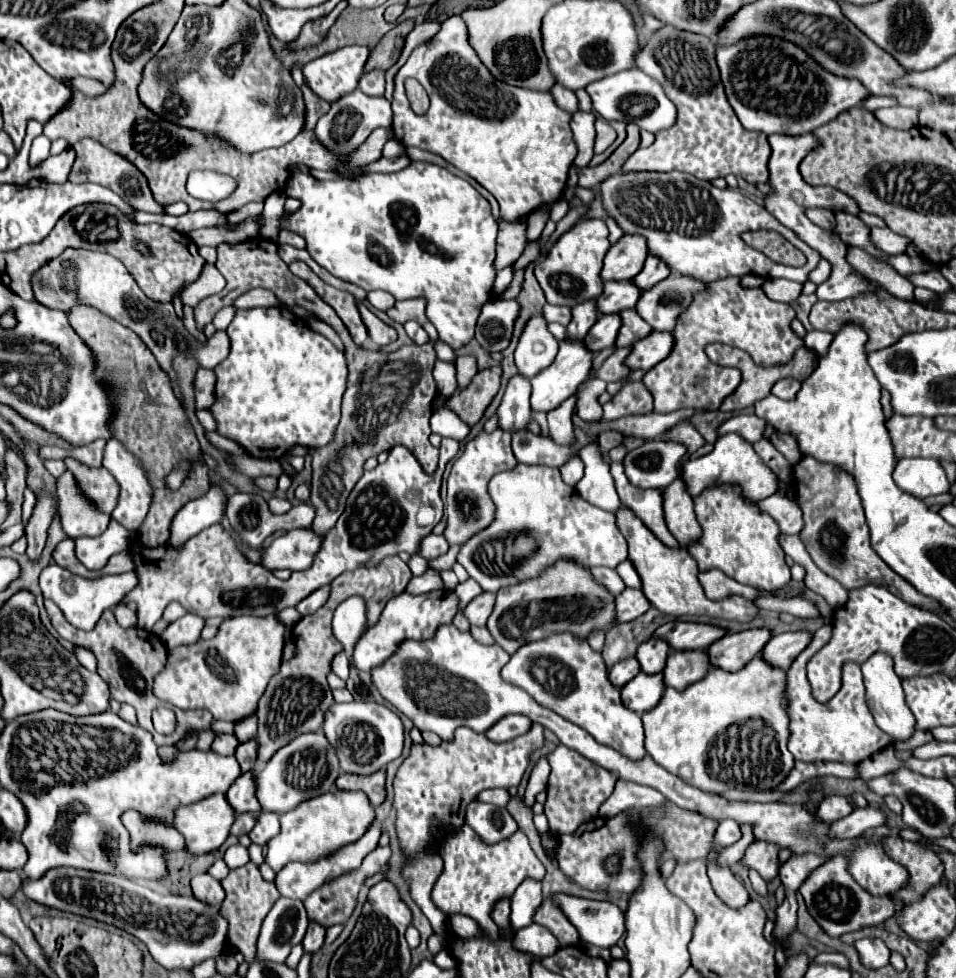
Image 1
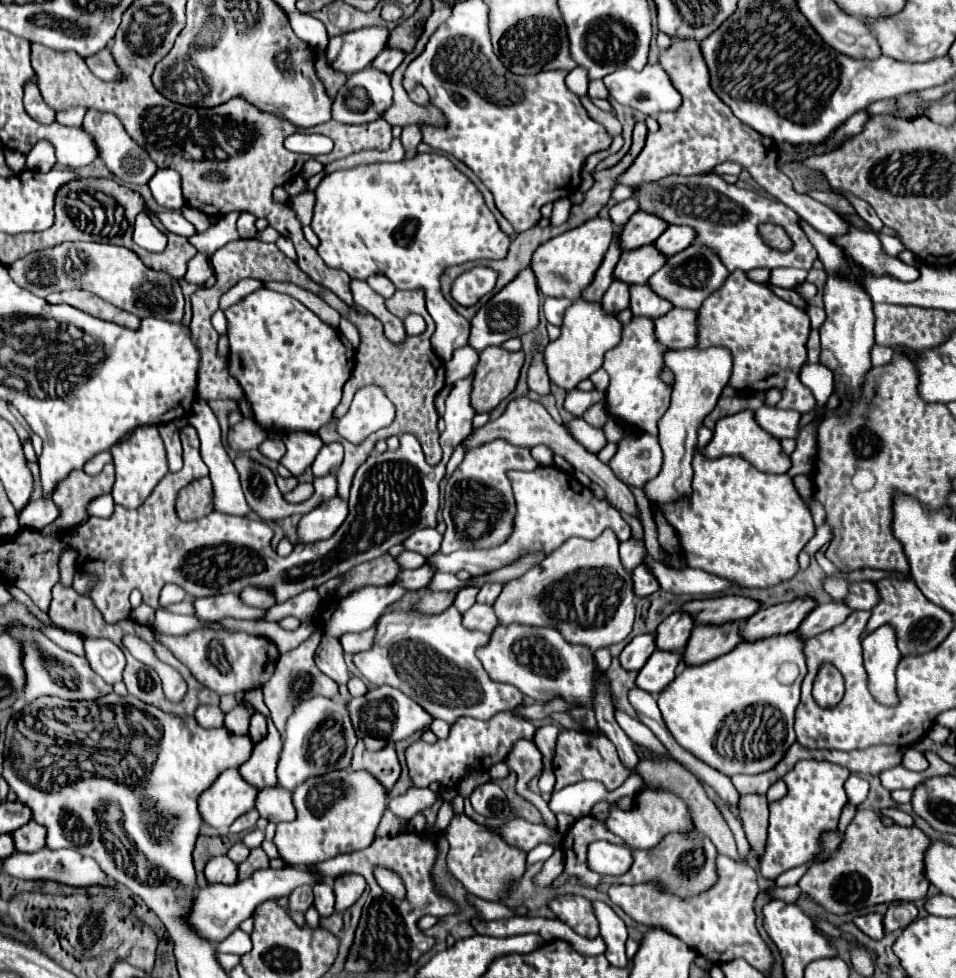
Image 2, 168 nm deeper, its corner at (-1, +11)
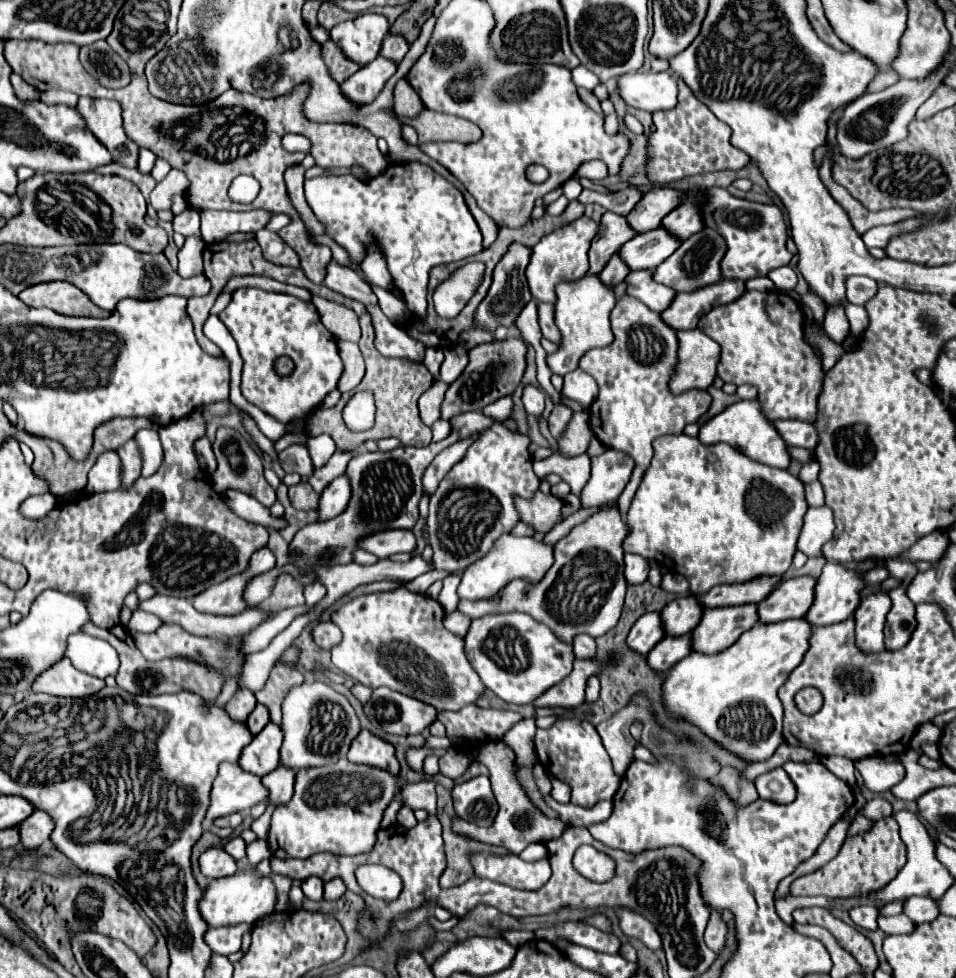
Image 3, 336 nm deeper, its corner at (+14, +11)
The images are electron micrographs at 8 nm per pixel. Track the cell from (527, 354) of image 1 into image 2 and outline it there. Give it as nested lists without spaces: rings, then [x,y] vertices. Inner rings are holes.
[[[535,354],[535,360],[529,368],[529,380],[527,382],[529,382],[529,388],[533,392],[537,392],[539,396],[551,394],[551,382],[549,382],[547,368],[545,368],[545,362],[543,362],[541,354]]]

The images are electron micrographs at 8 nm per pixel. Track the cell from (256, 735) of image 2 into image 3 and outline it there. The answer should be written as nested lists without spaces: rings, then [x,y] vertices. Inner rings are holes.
[[[258,704],[258,706],[252,710],[252,714],[248,716],[246,726],[248,726],[248,730],[250,730],[252,734],[258,734],[268,722],[270,722],[270,718],[268,718],[268,708],[262,706],[262,704]]]

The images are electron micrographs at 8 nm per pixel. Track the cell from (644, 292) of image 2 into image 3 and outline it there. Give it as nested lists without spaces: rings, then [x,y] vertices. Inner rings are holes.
[[[650,270],[632,272],[632,274],[628,274],[628,278],[624,282],[626,282],[626,294],[632,294],[632,298],[638,298],[654,312],[666,310],[670,306],[672,298],[676,296],[676,292],[672,288],[666,288],[666,286],[654,282]]]

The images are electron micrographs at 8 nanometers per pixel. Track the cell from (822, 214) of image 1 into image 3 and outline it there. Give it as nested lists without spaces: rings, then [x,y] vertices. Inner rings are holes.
[[[674,74],[674,78],[680,86],[678,104],[672,110],[662,110],[652,116],[656,130],[648,138],[648,180],[654,184],[668,184],[694,174],[744,168],[750,158],[730,144],[732,132],[728,130],[728,126],[724,126],[724,122],[720,122],[700,100],[696,100],[692,90],[684,86],[680,76]]]

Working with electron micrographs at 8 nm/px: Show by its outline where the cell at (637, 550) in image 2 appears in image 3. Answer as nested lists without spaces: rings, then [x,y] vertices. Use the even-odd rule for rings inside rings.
[[[686,434],[658,438],[654,442],[652,464],[646,470],[626,516],[628,538],[624,538],[622,548],[628,554],[656,560],[666,570],[684,574],[694,594],[706,594],[720,584],[782,576],[792,564],[806,510],[804,486],[788,470],[752,462],[728,444],[704,446],[698,438]]]

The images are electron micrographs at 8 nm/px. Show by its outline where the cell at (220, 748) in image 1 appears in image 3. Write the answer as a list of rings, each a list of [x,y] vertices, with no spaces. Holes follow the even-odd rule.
[[[238,690],[232,700],[224,706],[224,710],[228,710],[230,718],[236,718],[236,722],[244,722],[248,718],[248,714],[254,710],[256,706],[256,698],[250,690]]]

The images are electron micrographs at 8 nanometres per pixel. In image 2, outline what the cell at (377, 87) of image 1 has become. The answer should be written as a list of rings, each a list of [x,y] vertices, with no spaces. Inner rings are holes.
[[[385,48],[377,58],[375,62],[371,64],[373,68],[377,70],[387,70],[387,74],[393,74],[397,70],[397,66],[405,60],[405,52],[399,50],[399,48]]]

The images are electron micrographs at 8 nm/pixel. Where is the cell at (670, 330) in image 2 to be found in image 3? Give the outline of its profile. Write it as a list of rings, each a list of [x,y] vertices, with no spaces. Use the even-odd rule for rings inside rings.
[[[722,278],[720,282],[700,288],[696,292],[678,294],[672,300],[672,306],[668,306],[668,310],[664,310],[660,316],[676,332],[694,330],[702,314],[706,314],[716,304],[728,304],[728,302],[740,298],[744,292],[746,292],[746,288],[744,288],[742,280],[724,280]]]

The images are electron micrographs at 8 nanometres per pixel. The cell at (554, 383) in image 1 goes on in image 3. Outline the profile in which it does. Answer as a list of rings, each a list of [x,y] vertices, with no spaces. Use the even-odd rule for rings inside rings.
[[[584,276],[576,282],[560,282],[556,286],[556,326],[562,334],[562,340],[558,344],[558,350],[546,356],[548,368],[552,370],[552,374],[558,376],[566,376],[568,372],[578,368],[578,360],[582,358],[582,354],[590,348],[604,348],[610,346],[610,342],[614,340],[614,334],[610,330],[610,312],[616,304],[614,300],[614,292],[612,288],[604,286],[598,276]]]

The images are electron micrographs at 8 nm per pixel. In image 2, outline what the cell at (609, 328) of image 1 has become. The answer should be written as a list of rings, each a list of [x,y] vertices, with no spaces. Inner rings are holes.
[[[613,280],[613,284],[609,286],[609,290],[603,296],[603,306],[607,306],[607,310],[615,310],[621,312],[623,308],[629,306],[629,284],[621,282],[621,280]]]

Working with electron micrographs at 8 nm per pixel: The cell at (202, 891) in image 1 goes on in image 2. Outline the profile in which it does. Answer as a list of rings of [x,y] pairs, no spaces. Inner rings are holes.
[[[215,856],[207,862],[205,876],[209,882],[237,882],[237,864],[227,856]]]

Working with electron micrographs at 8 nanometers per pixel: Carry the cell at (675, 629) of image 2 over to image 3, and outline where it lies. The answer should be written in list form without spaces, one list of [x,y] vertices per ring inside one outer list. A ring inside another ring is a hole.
[[[694,596],[690,598],[676,598],[660,612],[662,626],[666,636],[684,636],[692,632],[692,626],[700,622],[702,606],[696,602]]]

